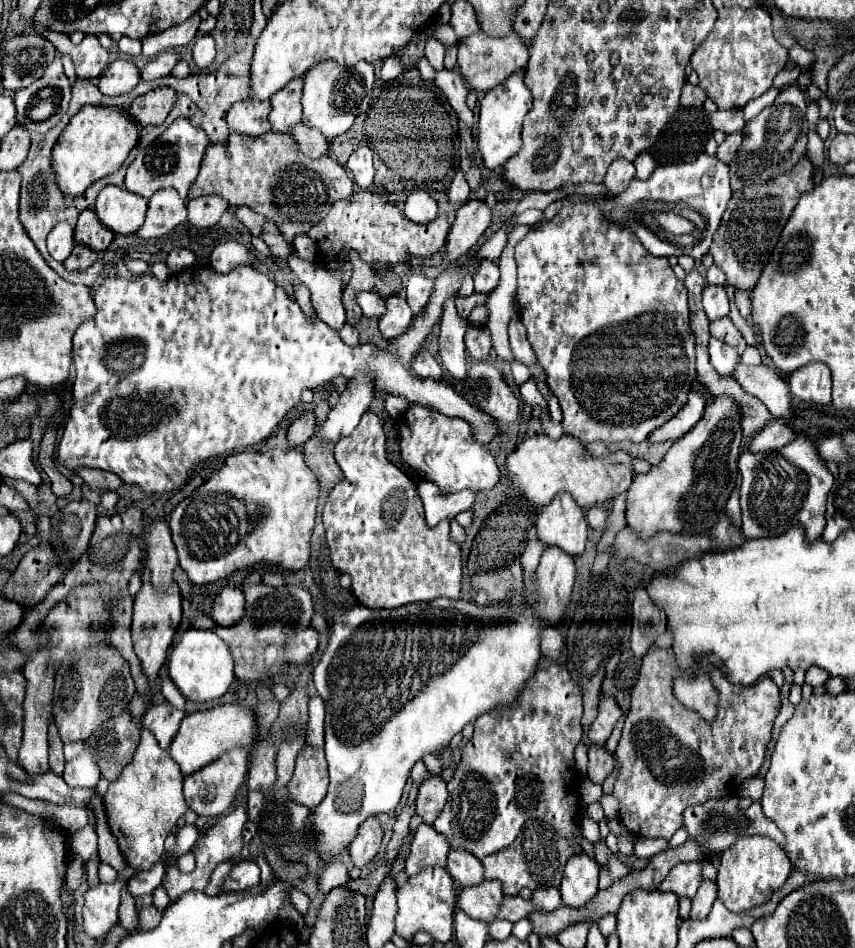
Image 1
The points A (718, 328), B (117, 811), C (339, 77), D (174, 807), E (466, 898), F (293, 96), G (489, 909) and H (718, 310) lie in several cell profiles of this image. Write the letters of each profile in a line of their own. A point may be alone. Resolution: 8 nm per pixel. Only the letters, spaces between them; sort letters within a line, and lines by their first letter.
A
B D
C
E G
F
H

